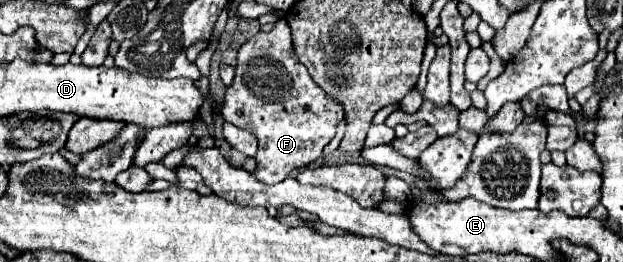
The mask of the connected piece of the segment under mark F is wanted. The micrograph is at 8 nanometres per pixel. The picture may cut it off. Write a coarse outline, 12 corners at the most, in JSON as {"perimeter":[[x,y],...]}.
{"perimeter":[[282,18],[238,50],[226,122],[262,184],[322,156],[344,108]]}

